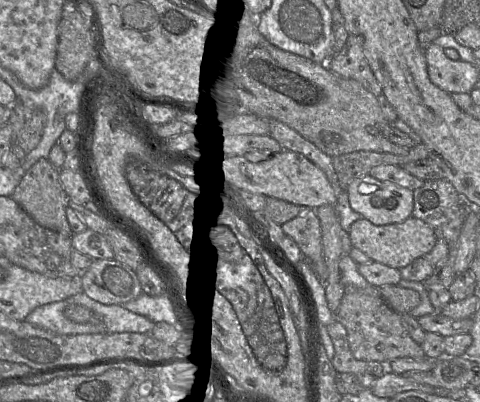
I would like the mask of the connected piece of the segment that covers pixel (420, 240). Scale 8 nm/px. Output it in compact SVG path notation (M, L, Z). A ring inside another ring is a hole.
M414 216L388 225L375 225L361 217L352 223L348 232L353 247L364 252L373 261L398 269L430 252L437 241L432 227Z

